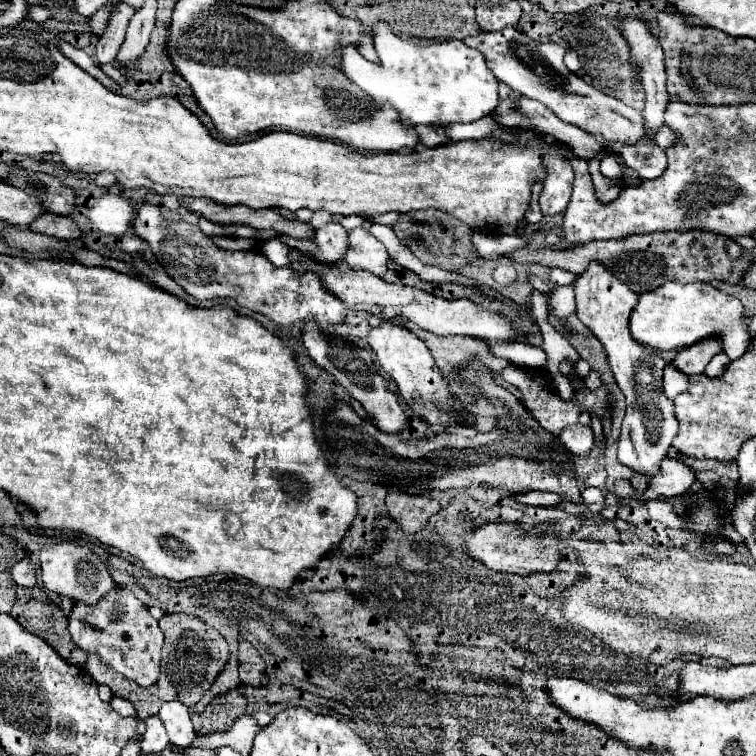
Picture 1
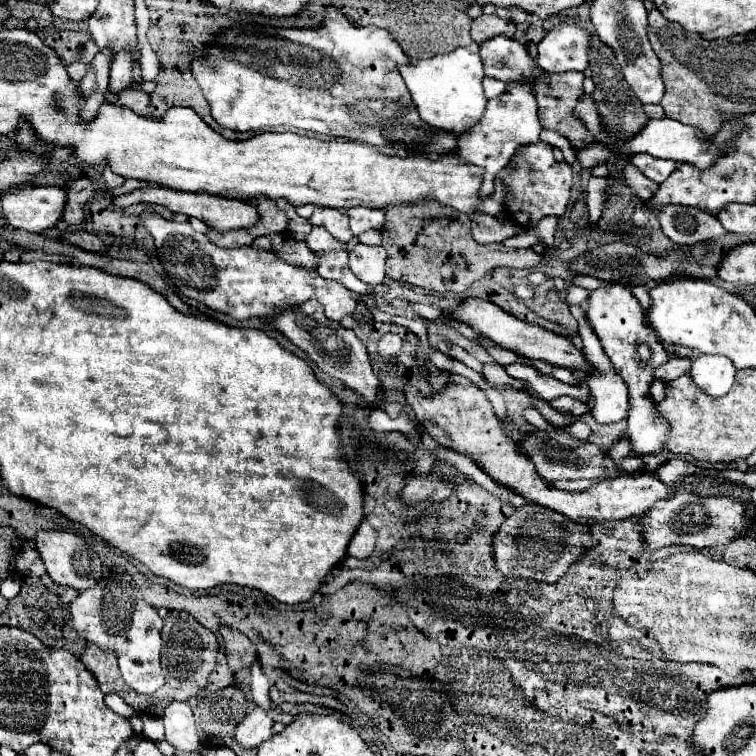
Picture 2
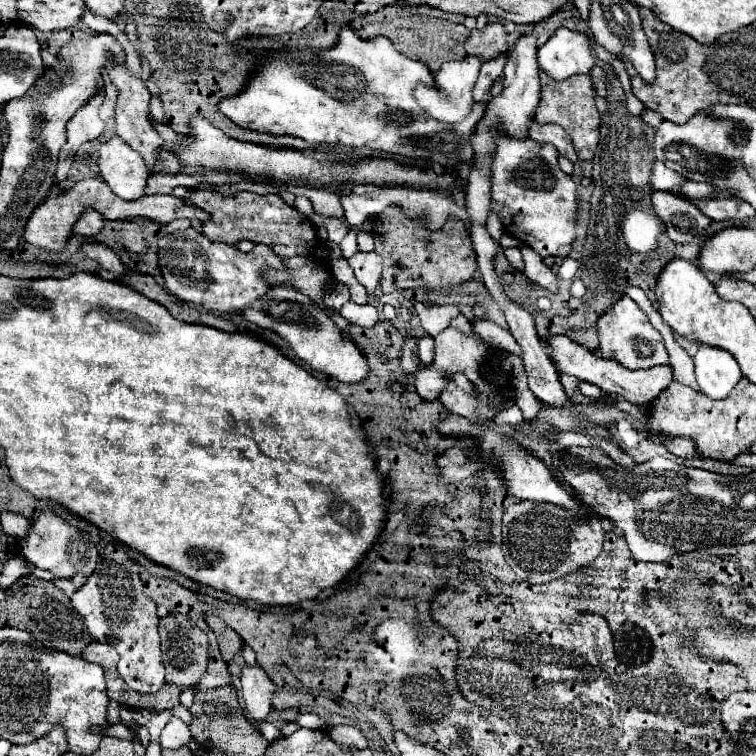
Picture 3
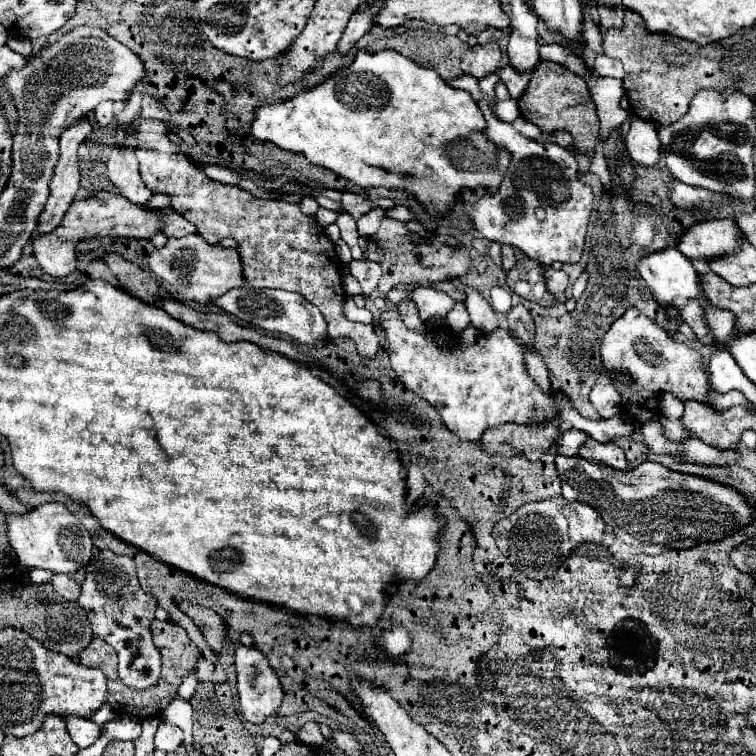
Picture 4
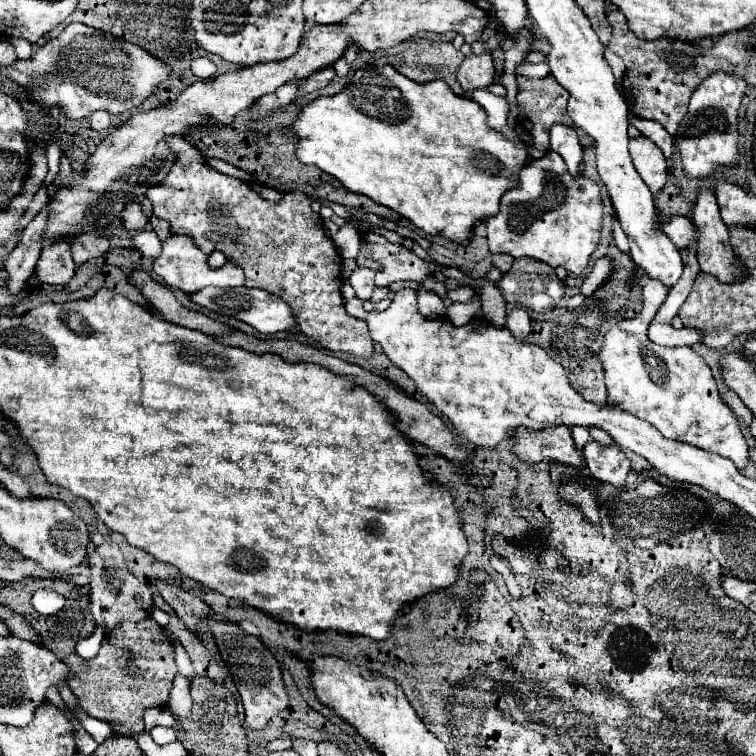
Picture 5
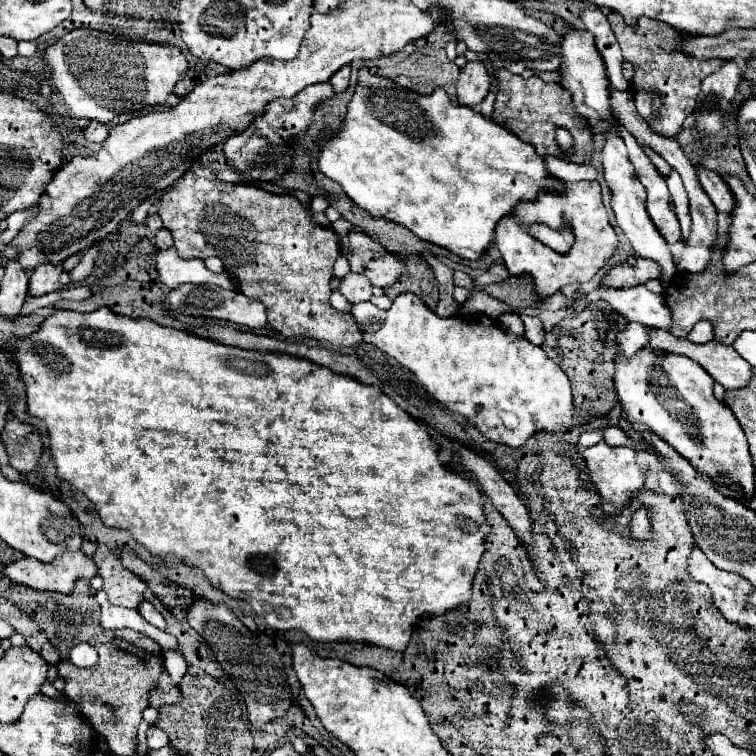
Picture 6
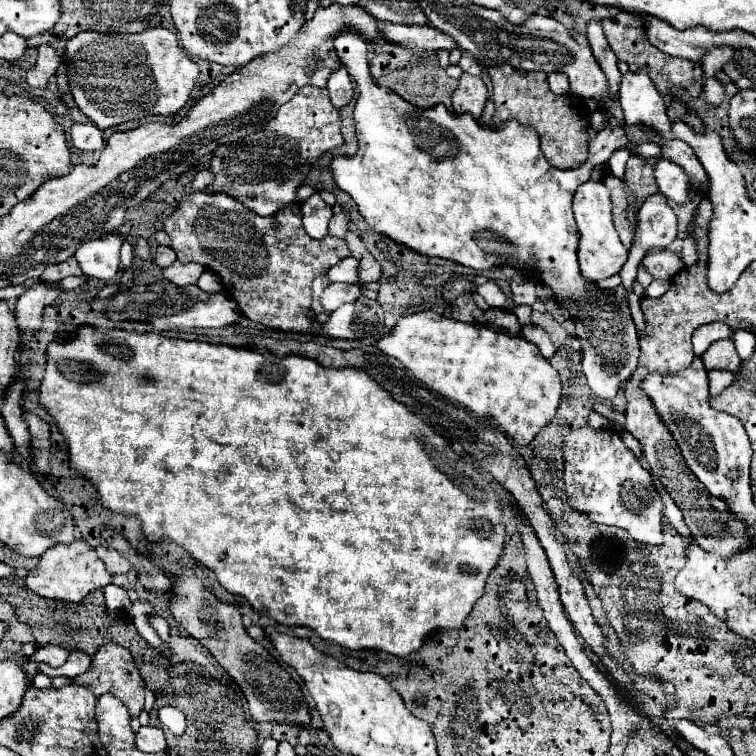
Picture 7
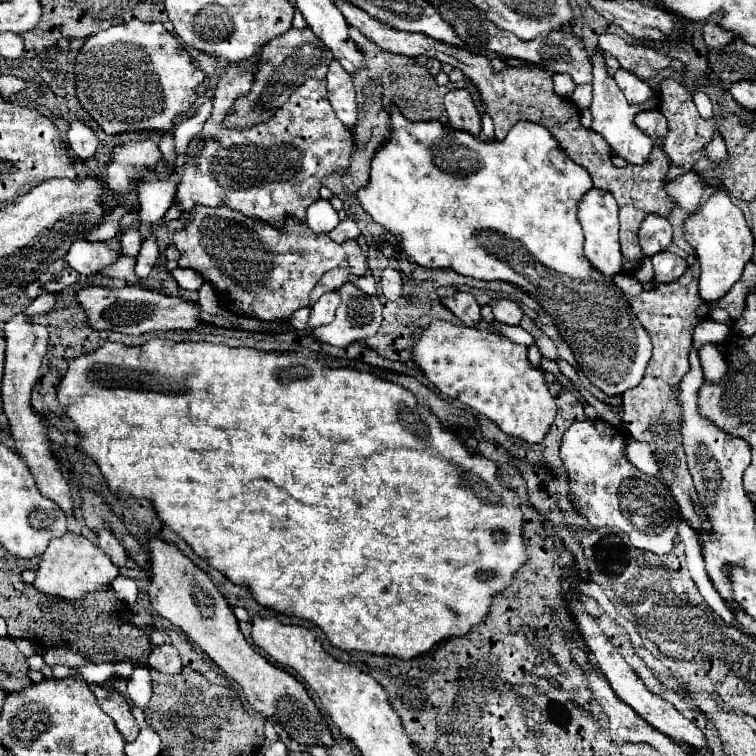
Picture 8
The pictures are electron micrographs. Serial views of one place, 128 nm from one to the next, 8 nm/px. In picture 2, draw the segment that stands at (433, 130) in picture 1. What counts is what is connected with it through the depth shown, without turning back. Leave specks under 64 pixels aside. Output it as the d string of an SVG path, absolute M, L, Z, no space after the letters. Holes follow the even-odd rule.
M508 86L502 96L488 100L488 108L486 108L486 114L482 116L482 122L478 122L466 134L460 134L456 138L456 144L458 144L456 154L484 168L484 184L480 194L488 196L492 194L494 176L498 174L498 170L502 170L510 162L516 146L540 142L540 132L542 132L542 124L538 118L536 98L530 86Z

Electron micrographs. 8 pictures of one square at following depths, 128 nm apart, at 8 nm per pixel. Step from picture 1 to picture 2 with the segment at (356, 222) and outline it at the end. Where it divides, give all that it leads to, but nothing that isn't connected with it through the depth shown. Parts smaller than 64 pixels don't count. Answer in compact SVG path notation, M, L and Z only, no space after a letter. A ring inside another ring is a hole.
M316 208L310 216L310 224L324 226L334 238L348 242L352 240L352 230L348 224L348 214L344 210L332 210L332 208Z

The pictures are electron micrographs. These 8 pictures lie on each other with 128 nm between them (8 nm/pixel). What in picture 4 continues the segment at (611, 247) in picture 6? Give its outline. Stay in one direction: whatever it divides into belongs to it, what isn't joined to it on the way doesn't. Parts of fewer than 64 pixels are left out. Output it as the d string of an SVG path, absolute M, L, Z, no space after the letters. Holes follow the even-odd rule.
M496 72L478 80L478 86L482 92L482 100L478 102L478 106L486 120L486 128L484 128L486 140L492 142L498 150L506 150L510 154L510 164L504 172L498 192L486 190L486 194L476 204L464 204L464 208L474 228L486 240L516 246L530 260L540 262L544 266L550 266L552 262L574 264L580 260L582 250L584 250L584 236L586 236L586 226L588 226L592 198L594 198L592 190L590 186L578 180L576 158L570 152L566 152L562 146L552 144L552 142L534 142L530 138L524 138L520 132L514 130L510 122L496 118L494 114L496 82L498 82ZM552 174L556 174L554 180L550 178ZM556 180L562 186L568 186L568 194L564 196L564 200L560 198L556 200L556 196L550 196L550 182L556 182ZM536 208L542 208L546 212L542 220L536 218Z

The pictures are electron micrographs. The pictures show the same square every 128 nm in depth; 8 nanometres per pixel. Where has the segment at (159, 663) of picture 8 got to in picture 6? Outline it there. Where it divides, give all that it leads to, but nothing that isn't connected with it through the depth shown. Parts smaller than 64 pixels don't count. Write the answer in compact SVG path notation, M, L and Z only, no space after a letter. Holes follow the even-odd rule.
M142 602L142 606L138 608L138 612L140 612L140 616L142 616L144 620L148 620L150 624L154 624L156 628L160 628L160 630L166 628L166 620L164 620L164 616L156 610L156 606L154 606L152 602Z

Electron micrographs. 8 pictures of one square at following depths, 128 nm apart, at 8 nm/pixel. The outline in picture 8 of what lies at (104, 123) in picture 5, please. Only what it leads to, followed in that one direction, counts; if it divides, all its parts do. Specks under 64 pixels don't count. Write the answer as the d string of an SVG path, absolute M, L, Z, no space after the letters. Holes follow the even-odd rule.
M74 120L68 128L68 146L70 150L80 156L80 158L92 158L96 154L96 148L98 148L98 136L96 132L82 124L80 120Z

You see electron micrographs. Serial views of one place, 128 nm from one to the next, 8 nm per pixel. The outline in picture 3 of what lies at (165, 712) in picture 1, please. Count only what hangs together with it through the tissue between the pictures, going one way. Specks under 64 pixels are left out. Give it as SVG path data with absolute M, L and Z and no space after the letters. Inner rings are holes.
M170 716L168 724L166 724L164 730L162 730L162 740L160 740L162 748L172 748L172 750L176 750L176 748L186 746L190 740L192 740L190 728L188 728L178 716Z

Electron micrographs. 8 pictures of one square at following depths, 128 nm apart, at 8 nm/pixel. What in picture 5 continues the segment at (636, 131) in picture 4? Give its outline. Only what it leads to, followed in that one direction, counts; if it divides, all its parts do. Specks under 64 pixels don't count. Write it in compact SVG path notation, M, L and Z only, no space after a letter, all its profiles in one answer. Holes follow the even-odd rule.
M638 136L630 140L630 156L634 160L638 174L648 184L652 194L658 194L658 190L664 188L666 172L668 172L662 150L650 138Z

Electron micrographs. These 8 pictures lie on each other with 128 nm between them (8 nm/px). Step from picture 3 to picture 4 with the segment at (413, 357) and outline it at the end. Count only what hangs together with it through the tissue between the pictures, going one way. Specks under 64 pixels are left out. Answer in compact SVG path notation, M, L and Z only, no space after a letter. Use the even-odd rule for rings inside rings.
M382 312L378 326L386 330L390 364L402 384L428 400L438 410L444 424L462 440L476 442L486 428L496 428L506 422L530 424L552 420L558 414L554 398L542 392L528 376L524 348L508 330L496 328L480 336L476 344L458 348L448 334L450 330L408 330L398 312Z

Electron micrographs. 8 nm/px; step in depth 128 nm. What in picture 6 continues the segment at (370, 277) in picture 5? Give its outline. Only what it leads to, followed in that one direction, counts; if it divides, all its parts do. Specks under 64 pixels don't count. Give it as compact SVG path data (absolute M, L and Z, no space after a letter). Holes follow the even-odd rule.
M350 272L342 278L342 284L338 288L350 302L366 302L372 298L372 284L364 274Z

